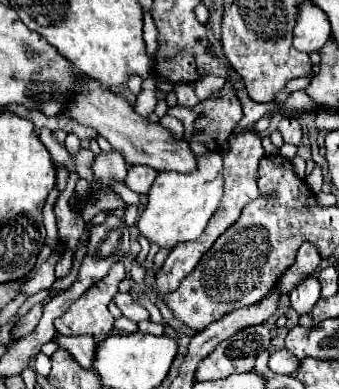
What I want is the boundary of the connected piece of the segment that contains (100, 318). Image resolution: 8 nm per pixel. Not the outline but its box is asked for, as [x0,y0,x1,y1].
[54,261,126,337]

